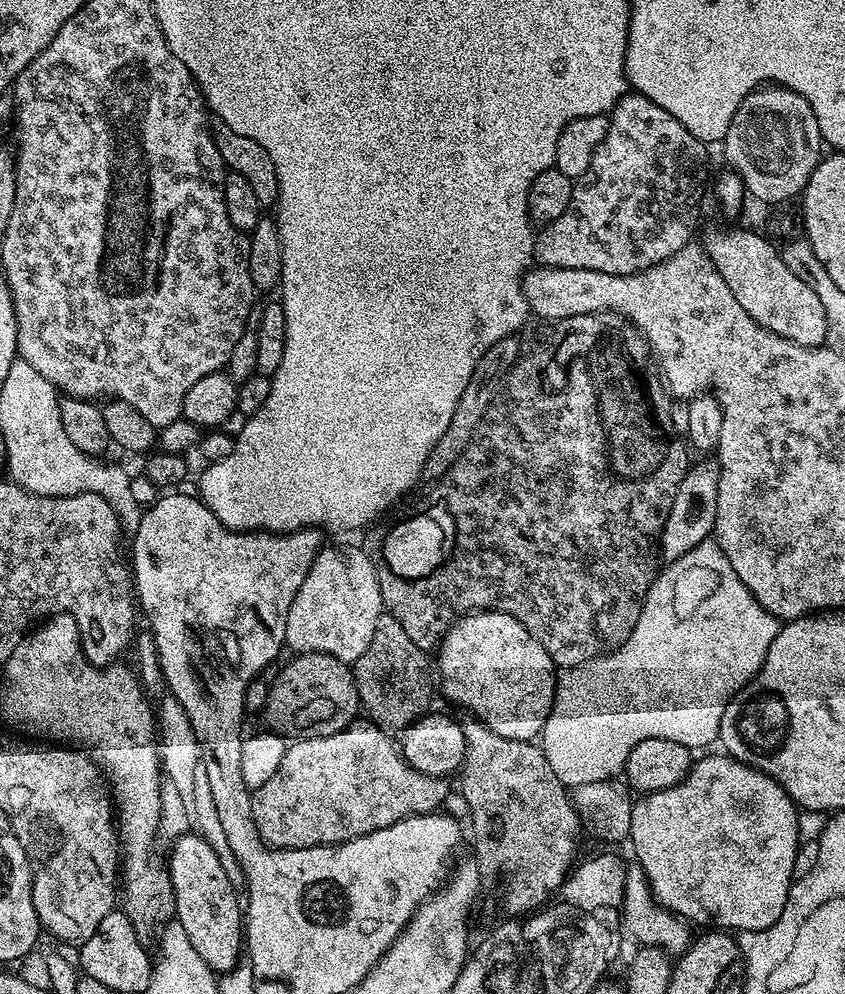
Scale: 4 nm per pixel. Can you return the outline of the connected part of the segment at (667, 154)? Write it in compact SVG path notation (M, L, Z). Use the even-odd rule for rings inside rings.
M625 92L612 107L606 138L594 150L586 174L572 185L566 214L535 233L535 263L546 268L602 270L602 274L625 276L678 254L695 237L708 152L674 114L640 92Z

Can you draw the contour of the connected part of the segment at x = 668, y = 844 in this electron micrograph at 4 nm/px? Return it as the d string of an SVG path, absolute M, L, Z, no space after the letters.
M719 755L704 756L701 760L699 757L693 763L692 769L688 771L688 777L682 782L678 782L666 790L641 795L632 806L628 840L630 845L632 844L633 854L636 855L635 863L646 874L653 900L664 908L669 908L675 916L682 916L693 925L708 924L704 926L731 930L736 934L766 930L770 926L774 926L774 922L778 922L778 918L782 918L782 910L786 910L786 898L792 889L795 854L802 843L802 835L800 836L801 813L795 802L786 794L786 790L782 790L782 786L778 786L778 782L774 782L774 778L762 774L757 768L751 768L749 764L744 764L730 755Z

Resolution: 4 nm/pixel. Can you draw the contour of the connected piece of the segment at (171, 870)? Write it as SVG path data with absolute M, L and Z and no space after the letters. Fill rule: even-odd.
M199 834L180 836L172 848L172 857L166 860L166 867L176 899L174 919L182 922L182 930L186 930L190 946L198 950L202 962L206 962L212 972L231 972L241 963L246 948L242 902L241 899L239 902L238 892L226 878L217 854Z

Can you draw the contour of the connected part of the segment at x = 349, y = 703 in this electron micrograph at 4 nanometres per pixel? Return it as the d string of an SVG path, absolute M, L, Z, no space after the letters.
M301 652L291 657L293 660L281 670L268 692L268 701L264 704L264 720L269 729L279 732L285 738L303 738L313 734L324 734L342 730L357 719L360 699L356 693L354 672L349 665L338 658L321 652Z

